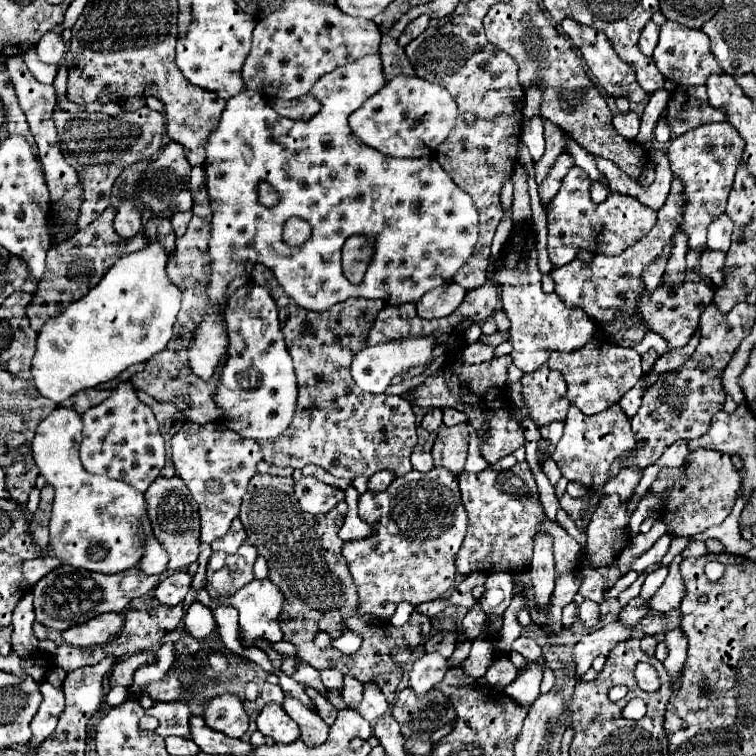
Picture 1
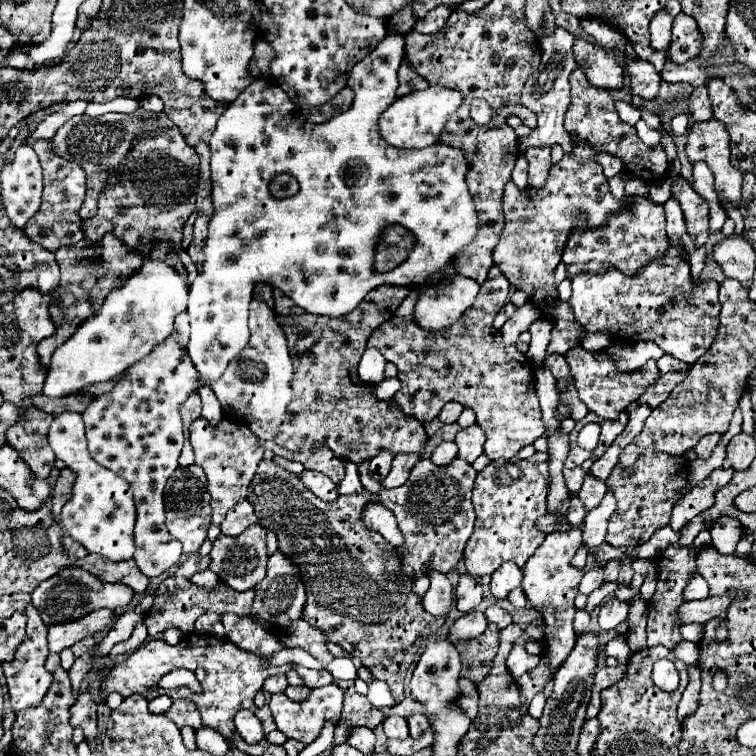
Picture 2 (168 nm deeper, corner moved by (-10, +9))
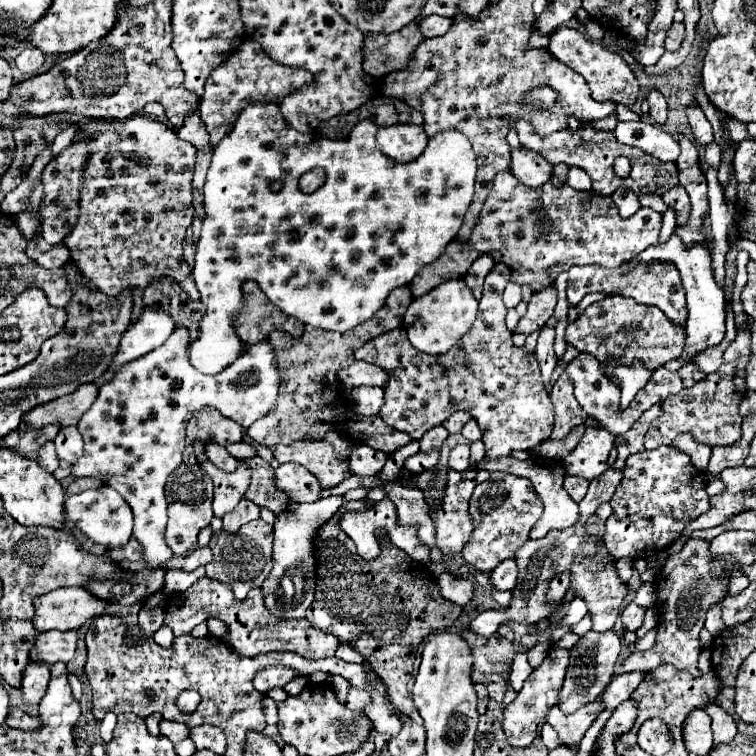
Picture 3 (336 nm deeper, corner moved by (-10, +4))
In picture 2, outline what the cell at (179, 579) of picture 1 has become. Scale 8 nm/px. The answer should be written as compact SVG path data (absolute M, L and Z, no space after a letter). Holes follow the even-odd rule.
M198 552L196 554L190 554L176 570L176 576L182 576L182 578L190 578L192 574L196 572L202 572L206 570L210 564L210 556L200 556Z

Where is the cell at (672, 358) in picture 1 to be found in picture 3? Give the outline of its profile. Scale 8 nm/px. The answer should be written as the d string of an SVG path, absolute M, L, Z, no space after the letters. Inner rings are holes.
M656 403L652 405L650 409L646 409L640 419L630 427L630 431L626 431L624 435L618 435L616 437L616 451L618 451L618 459L614 463L614 467L624 467L624 461L628 455L636 453L636 451L642 451L644 449L644 435L650 427L650 423L654 419L658 419L662 411L662 403Z

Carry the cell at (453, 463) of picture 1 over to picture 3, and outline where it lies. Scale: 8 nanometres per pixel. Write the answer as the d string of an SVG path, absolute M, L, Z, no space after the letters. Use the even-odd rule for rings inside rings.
M482 441L470 443L470 467L476 467L478 461L482 459L484 459L484 443Z

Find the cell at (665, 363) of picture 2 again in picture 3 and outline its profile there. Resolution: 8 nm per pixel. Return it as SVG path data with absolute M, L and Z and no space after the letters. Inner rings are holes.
M686 363L686 365L678 371L678 375L680 375L684 387L690 387L694 381L700 381L700 379L704 377L704 373L696 371L696 367L690 367L690 363Z

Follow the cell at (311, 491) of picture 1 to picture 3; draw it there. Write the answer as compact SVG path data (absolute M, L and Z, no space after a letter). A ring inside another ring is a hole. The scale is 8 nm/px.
M284 463L276 469L276 487L288 491L296 503L314 503L322 493L318 479L296 463Z

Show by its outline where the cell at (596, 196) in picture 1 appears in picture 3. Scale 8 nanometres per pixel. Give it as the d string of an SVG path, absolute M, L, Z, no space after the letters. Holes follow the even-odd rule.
M620 187L618 191L614 191L612 199L614 199L620 215L624 215L624 217L630 217L630 215L634 215L634 211L640 209L640 203L638 203L636 193L634 191L628 191L624 187Z

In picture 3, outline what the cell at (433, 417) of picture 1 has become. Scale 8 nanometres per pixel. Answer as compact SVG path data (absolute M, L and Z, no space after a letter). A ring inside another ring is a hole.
M456 411L456 413L452 413L442 425L446 427L448 433L458 433L458 431L464 427L464 423L470 421L470 419L472 419L472 417L468 415L468 411Z

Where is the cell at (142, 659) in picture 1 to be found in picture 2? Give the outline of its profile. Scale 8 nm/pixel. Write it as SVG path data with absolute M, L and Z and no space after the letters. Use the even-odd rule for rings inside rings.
M192 632L188 636L184 636L176 646L168 646L164 640L148 640L146 644L142 644L134 654L130 654L122 664L116 664L106 678L102 680L102 696L118 692L124 698L132 696L132 692L142 694L148 702L156 696L168 694L172 700L184 698L190 700L192 704L196 704L200 716L202 716L202 724L210 726L214 730L218 730L226 742L232 746L232 738L234 738L234 722L232 718L236 716L238 710L250 710L256 712L254 706L254 694L262 688L262 682L270 676L270 674L278 674L278 672L288 672L290 666L268 666L266 658L256 656L252 652L244 652L238 646L232 646L232 642L228 642L228 638L218 638L214 634L200 634L200 632ZM176 668L186 668L192 670L202 686L202 692L196 694L188 688L176 688L176 690L148 690L150 686L158 684L158 680L176 670Z

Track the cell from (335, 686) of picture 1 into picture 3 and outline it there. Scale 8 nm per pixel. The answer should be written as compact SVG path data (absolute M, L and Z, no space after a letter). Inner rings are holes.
M208 577L200 579L200 583L196 583L196 587L190 587L188 591L166 599L164 613L166 613L164 625L170 627L176 637L188 635L198 623L202 623L210 617L216 617L216 619L228 623L230 633L228 633L226 643L236 653L246 655L246 657L256 657L260 653L270 653L270 651L292 651L292 653L302 655L304 659L324 659L324 657L332 657L338 647L338 639L334 635L328 635L328 633L312 627L308 623L308 619L268 617L260 589L252 589L244 601L238 601L226 583L216 583Z

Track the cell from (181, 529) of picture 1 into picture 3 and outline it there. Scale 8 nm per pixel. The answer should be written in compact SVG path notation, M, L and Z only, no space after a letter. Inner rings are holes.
M182 463L166 483L166 501L168 501L168 527L166 539L174 555L186 555L198 545L200 529L208 527L212 521L212 479L202 471L200 465Z

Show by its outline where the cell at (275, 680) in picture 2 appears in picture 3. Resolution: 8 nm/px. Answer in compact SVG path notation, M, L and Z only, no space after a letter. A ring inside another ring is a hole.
M272 665L266 667L264 671L260 671L260 675L256 675L254 679L254 687L260 693L266 693L272 687L284 687L288 681L292 681L296 677L296 673L290 667L284 665Z

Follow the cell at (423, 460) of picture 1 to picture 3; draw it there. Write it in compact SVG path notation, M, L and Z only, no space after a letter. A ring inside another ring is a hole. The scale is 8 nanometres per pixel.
M456 445L456 447L450 451L448 467L450 467L450 469L456 469L456 471L464 471L464 469L468 469L468 467L470 467L470 463L468 463L468 455L470 455L468 445Z

